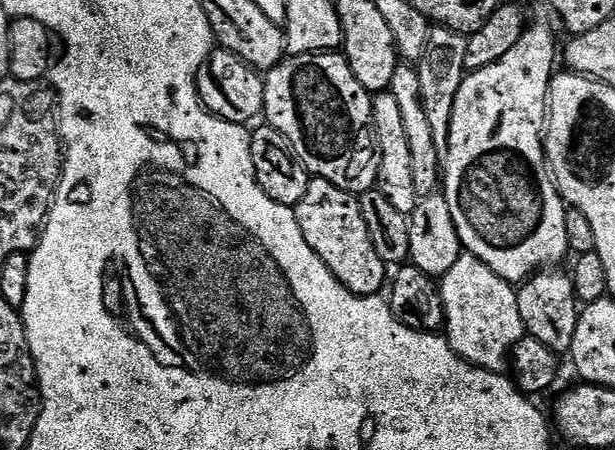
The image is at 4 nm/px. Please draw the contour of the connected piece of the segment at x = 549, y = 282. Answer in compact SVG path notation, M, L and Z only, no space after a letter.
M544 268L531 275L517 290L517 309L521 312L523 329L533 340L541 340L545 348L549 348L554 354L563 356L570 351L573 344L573 332L577 332L577 320L579 319L580 303L575 297L575 289L571 283L570 273L559 271L559 268Z

